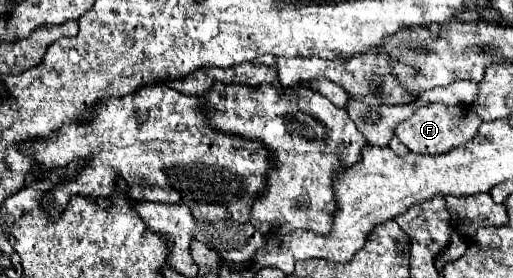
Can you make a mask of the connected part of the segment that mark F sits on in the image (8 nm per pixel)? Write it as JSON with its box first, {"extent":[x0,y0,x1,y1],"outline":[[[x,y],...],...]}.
{"extent":[395,104,483,154],"outline":[[[429,104],[419,108],[409,120],[401,122],[395,128],[397,138],[411,150],[419,154],[445,154],[461,144],[467,144],[477,134],[477,128],[483,124],[483,120],[471,110],[471,108],[459,108],[459,106],[443,106],[443,104]]]}

